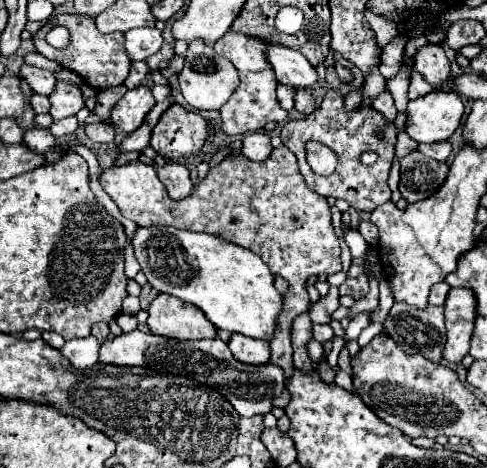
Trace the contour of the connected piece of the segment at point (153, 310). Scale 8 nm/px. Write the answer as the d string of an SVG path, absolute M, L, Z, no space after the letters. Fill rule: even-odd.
M159 295L149 305L147 325L151 333L171 339L215 339L217 329L195 305L183 303L173 295Z

